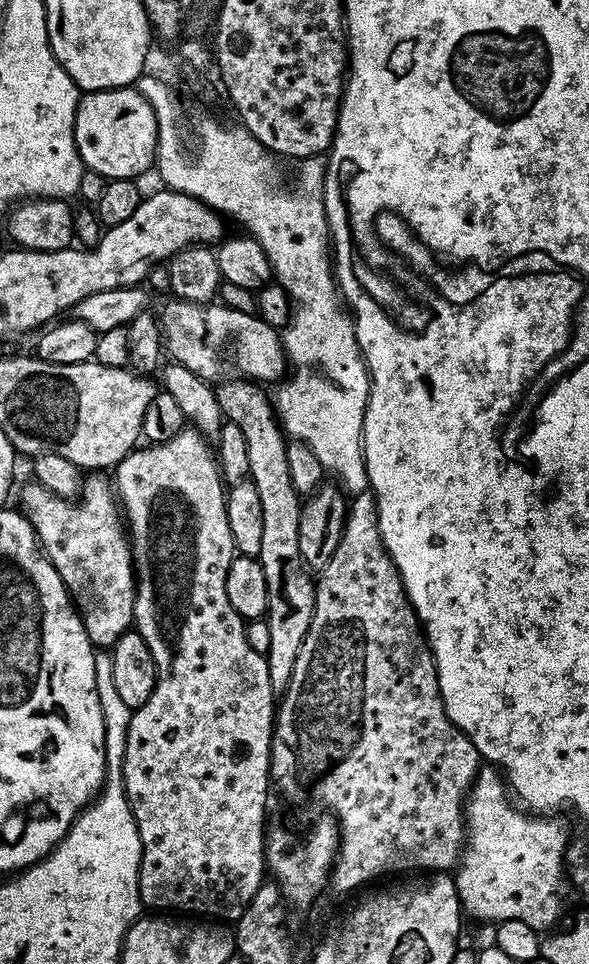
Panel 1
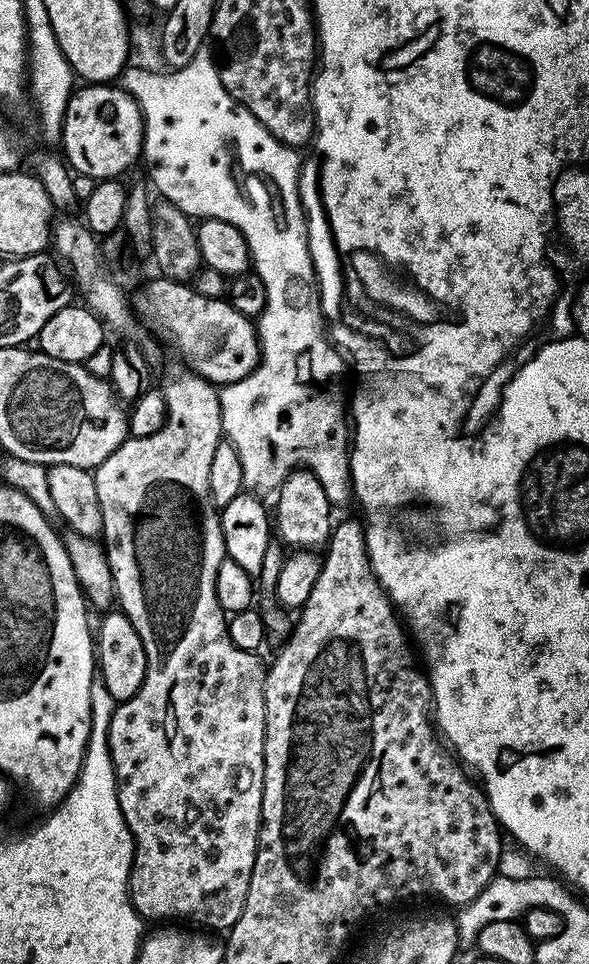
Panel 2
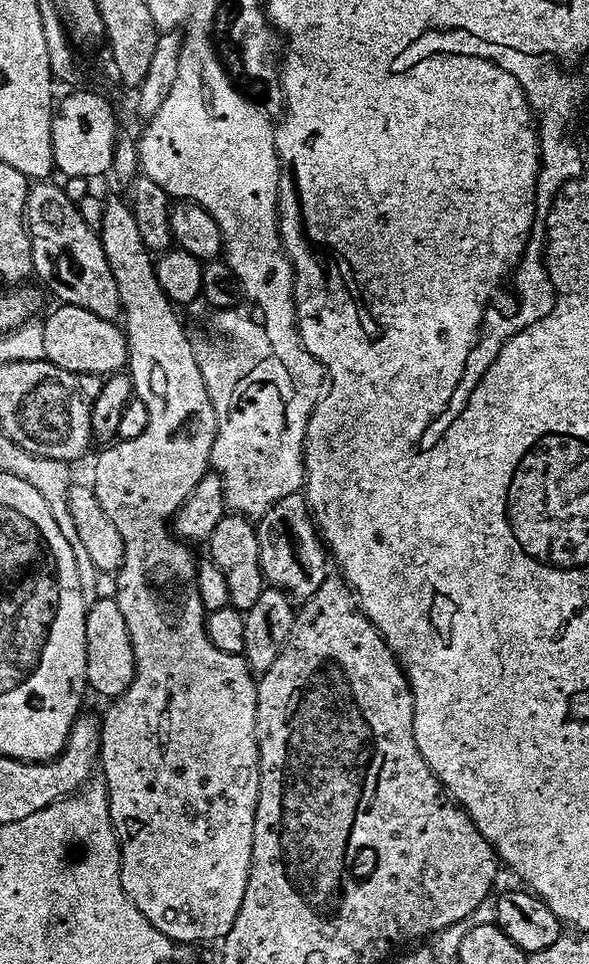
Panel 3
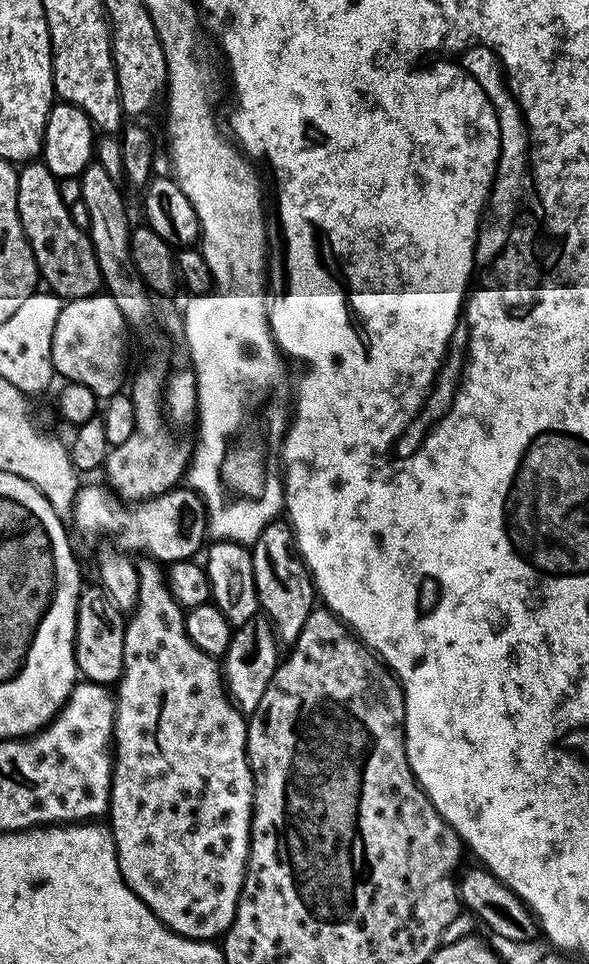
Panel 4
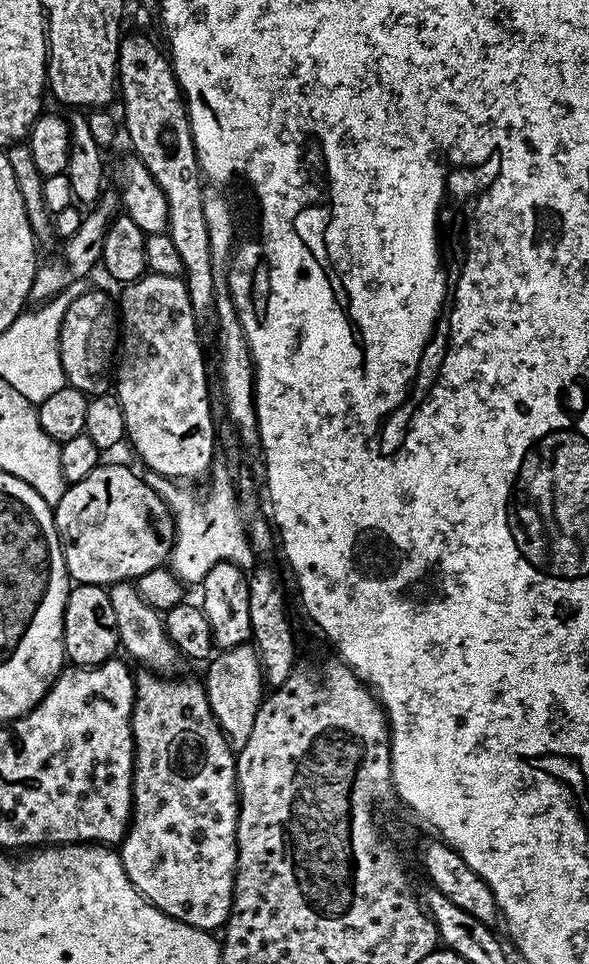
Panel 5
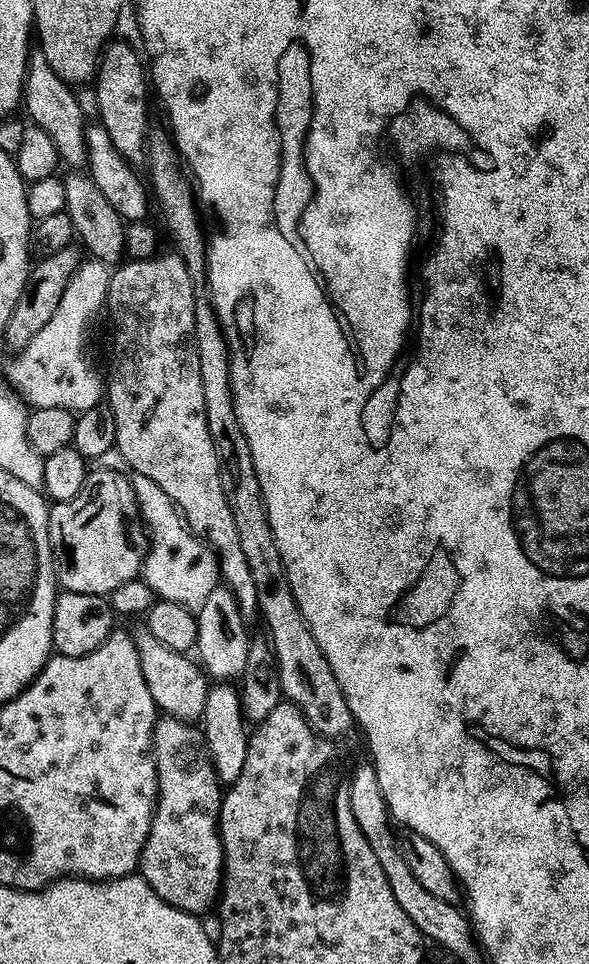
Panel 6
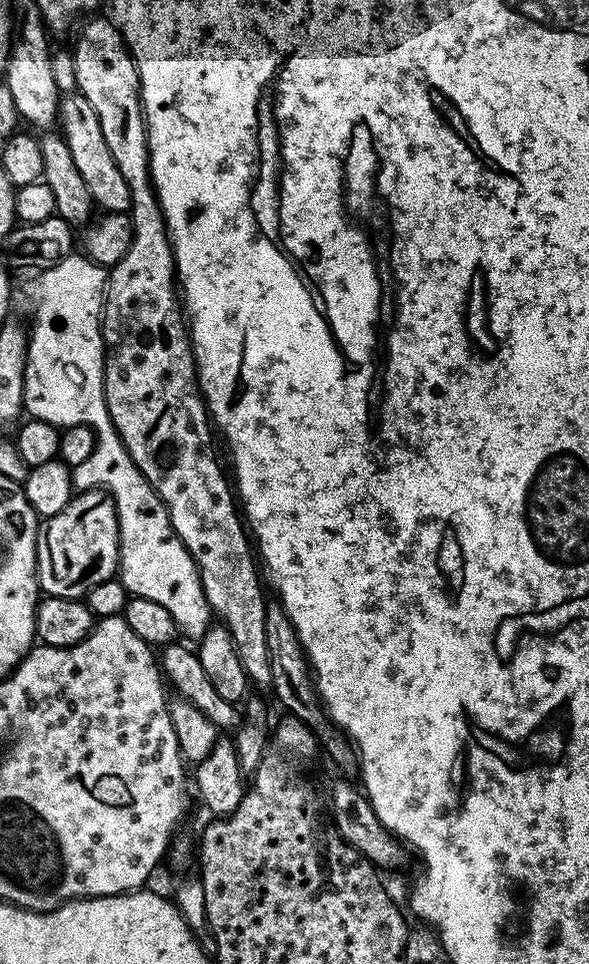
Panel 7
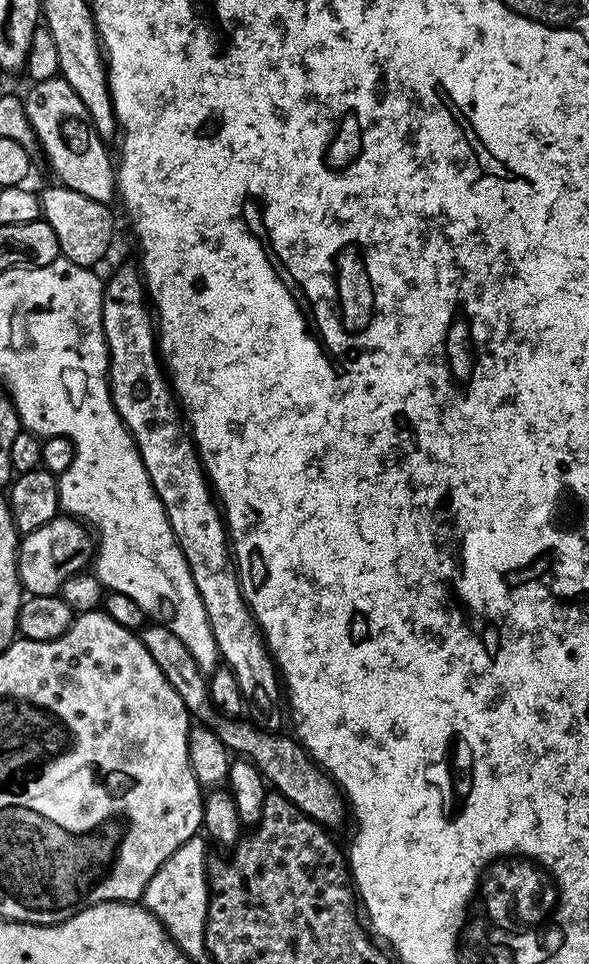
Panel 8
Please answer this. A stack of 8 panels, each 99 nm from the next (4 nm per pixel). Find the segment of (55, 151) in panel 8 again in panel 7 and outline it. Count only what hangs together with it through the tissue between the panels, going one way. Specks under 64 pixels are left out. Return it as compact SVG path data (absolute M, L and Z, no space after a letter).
M79 94L65 95L60 102L58 128L66 146L70 148L74 166L78 166L78 174L82 174L82 182L86 182L86 190L90 190L95 207L104 212L127 212L130 189L127 188L122 173L118 171L118 166L114 166L110 150L106 150L106 138L102 138L102 126L98 126L98 118L94 118L90 102L86 102L86 98Z

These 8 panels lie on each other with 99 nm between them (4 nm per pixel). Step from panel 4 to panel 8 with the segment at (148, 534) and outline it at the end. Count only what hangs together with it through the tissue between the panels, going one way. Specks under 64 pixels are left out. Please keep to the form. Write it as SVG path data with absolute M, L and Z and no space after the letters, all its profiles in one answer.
M58 514L55 518L21 537L16 565L21 587L33 596L54 596L72 576L87 569L95 555L91 531L77 518Z

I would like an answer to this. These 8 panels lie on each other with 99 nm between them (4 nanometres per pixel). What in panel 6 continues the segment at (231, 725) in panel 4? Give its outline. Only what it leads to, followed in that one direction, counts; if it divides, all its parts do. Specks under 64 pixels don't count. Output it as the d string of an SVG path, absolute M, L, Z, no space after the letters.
M170 715L157 719L154 730L152 731L152 757L156 760L156 806L152 810L152 825L148 831L146 842L140 851L140 862L138 865L139 875L143 876L144 881L148 883L154 890L154 894L158 894L158 898L162 898L170 906L174 906L183 912L191 912L193 914L204 914L209 911L208 908L217 903L220 886L224 878L224 851L220 845L220 801L222 799L222 785L216 776L216 771L212 765L212 759L208 753L208 747L204 741L203 731L195 723L188 723L182 720L176 720Z

